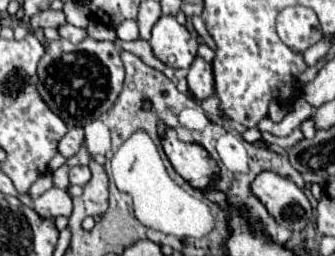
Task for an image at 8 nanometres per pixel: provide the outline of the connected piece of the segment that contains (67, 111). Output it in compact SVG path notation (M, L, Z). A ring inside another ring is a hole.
M68 39L50 41L44 57L40 59L38 69L38 89L48 107L64 119L68 127L80 125L84 127L88 121L94 121L108 113L114 105L118 93L124 83L124 65L120 61L120 53L110 41L84 39L74 45ZM42 83L42 85L40 85Z

